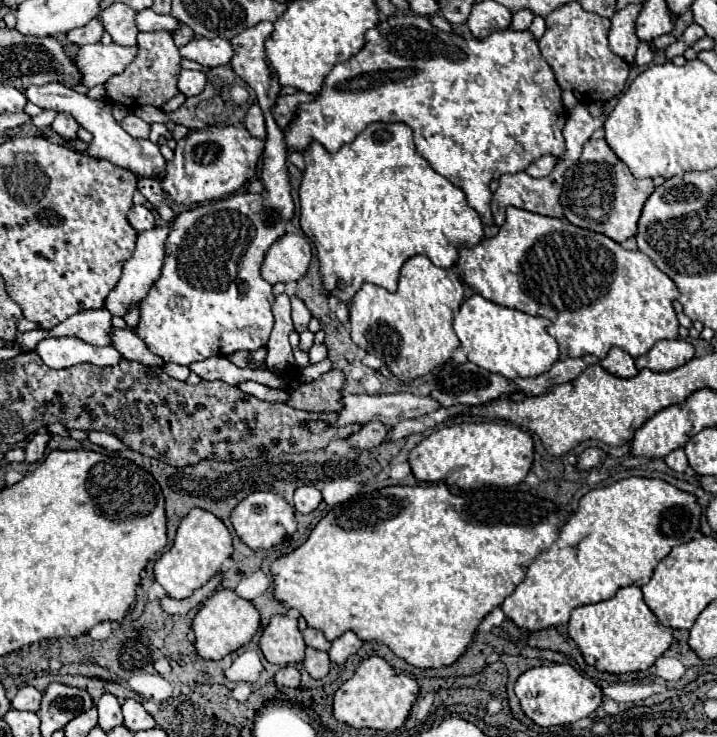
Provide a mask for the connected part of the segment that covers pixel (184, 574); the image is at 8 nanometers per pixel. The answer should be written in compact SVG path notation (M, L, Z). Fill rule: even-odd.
M193 508L179 524L173 548L169 548L153 566L155 580L167 590L175 600L189 598L197 588L207 584L217 572L221 572L223 562L233 554L233 536L223 520L203 512L203 508Z

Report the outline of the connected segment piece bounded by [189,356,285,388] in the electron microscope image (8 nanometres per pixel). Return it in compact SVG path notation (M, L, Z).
M213 356L189 366L191 372L199 374L203 380L223 380L227 384L239 384L245 380L255 380L271 388L285 388L285 380L269 370L253 370L253 368L237 368L225 356Z

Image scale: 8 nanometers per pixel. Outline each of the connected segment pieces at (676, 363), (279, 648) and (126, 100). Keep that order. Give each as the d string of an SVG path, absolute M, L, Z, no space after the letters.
M683 338L661 340L649 350L649 354L635 358L635 364L639 370L649 368L653 372L663 372L663 370L675 370L687 364L693 356L695 356L693 344Z
M285 614L273 616L263 630L259 648L271 664L287 666L301 662L307 646L301 630L297 628L297 618L289 618Z
M167 30L151 32L151 34L141 32L137 36L137 46L139 46L137 58L119 76L113 76L105 82L109 100L117 104L125 104L133 110L145 104L161 108L165 102L169 102L173 96L179 94L179 88L177 88L179 72L181 72L179 48L173 42L173 34Z

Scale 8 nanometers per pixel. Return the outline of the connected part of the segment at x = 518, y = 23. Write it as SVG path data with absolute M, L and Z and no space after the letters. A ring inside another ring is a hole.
M523 8L523 10L519 10L519 12L513 14L511 28L513 28L513 30L527 30L527 28L531 26L533 18L535 18L535 14L533 14L529 8Z

